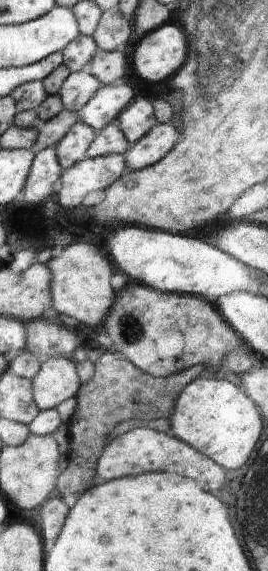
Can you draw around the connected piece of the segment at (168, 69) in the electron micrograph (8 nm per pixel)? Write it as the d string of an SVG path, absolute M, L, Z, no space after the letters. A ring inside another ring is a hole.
M165 24L147 34L133 53L135 73L151 83L161 83L171 77L187 61L190 41L185 41L183 29Z

